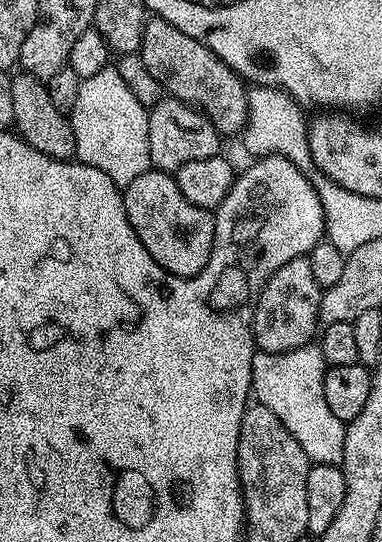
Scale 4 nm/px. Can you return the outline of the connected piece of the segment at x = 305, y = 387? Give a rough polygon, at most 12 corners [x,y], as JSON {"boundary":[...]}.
{"boundary":[[322,350],[257,351],[251,395],[312,464],[343,465]]}

